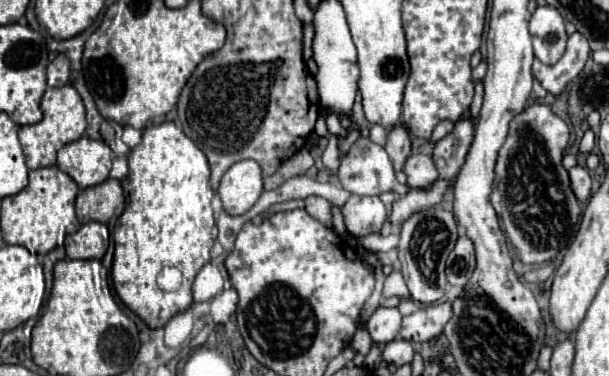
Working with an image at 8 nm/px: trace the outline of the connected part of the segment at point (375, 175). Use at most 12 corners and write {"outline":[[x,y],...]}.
{"outline":[[351,145],[339,181],[355,195],[399,189],[387,151]]}

